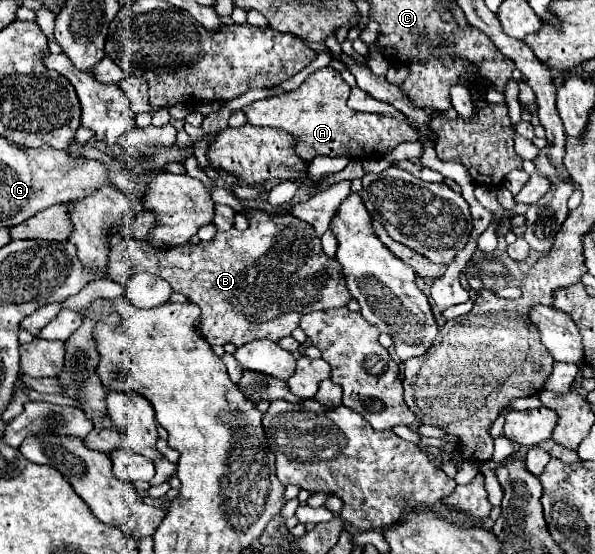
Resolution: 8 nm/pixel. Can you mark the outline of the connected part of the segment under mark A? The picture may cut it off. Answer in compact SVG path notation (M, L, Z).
M327 66L313 72L299 88L257 100L243 108L247 122L253 126L279 128L293 134L297 142L297 154L303 160L313 160L315 156L345 156L345 158L365 158L371 154L389 154L397 144L417 141L417 132L396 118L383 114L357 112L347 106L351 86L341 78L341 74Z

